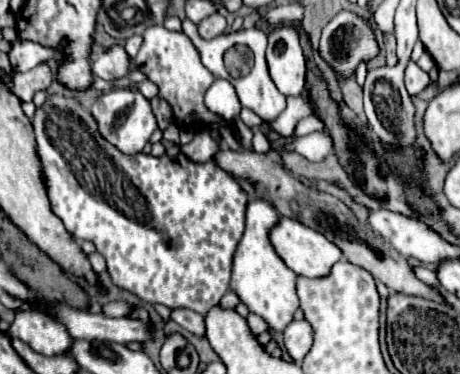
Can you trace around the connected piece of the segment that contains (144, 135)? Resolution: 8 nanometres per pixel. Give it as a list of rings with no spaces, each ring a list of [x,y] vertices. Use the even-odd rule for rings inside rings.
[[[112,89],[98,97],[98,101],[90,107],[92,117],[98,123],[100,135],[112,143],[116,149],[120,149],[124,155],[140,153],[146,145],[150,135],[158,129],[156,117],[150,109],[150,101],[136,89]]]

